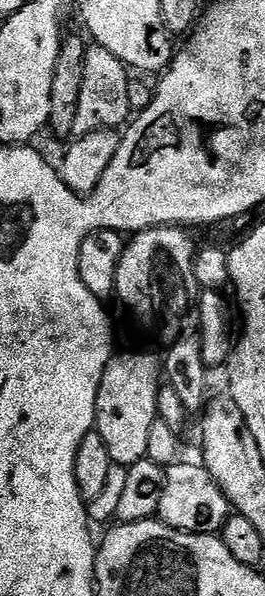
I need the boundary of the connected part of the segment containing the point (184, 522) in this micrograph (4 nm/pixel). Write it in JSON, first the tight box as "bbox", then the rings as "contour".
{"bbox":[158,463,230,536],"contour":[[[203,463],[170,465],[165,473],[166,490],[162,490],[162,502],[158,502],[158,518],[166,526],[179,532],[196,532],[200,536],[215,536],[224,527],[230,515],[226,494],[214,482]]]}

